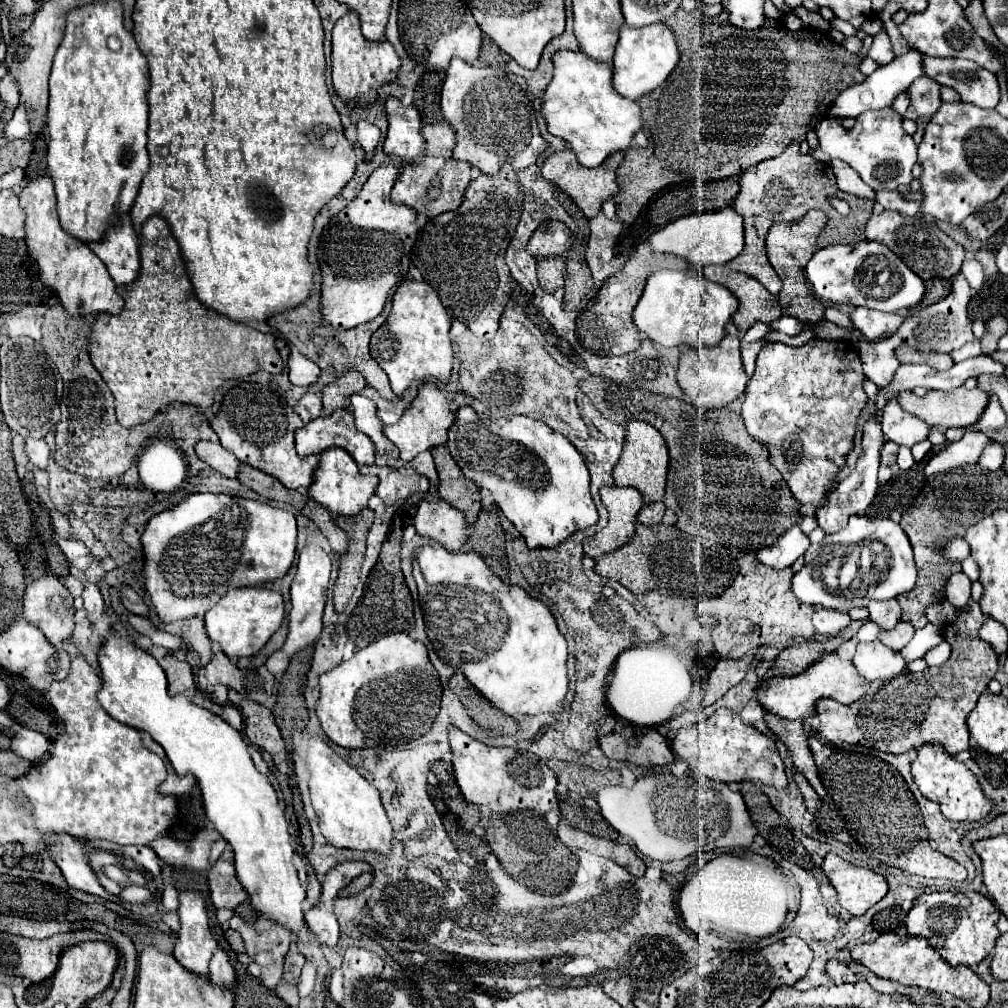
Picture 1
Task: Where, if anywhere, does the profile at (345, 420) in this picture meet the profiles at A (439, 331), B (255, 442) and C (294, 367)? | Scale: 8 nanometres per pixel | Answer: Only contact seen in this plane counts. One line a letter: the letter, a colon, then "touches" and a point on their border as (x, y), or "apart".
A: apart
B: touches (294, 441)
C: apart

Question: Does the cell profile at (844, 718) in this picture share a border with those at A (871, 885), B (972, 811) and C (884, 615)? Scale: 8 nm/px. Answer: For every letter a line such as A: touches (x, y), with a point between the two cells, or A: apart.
A: apart
B: touches (937, 743)
C: apart

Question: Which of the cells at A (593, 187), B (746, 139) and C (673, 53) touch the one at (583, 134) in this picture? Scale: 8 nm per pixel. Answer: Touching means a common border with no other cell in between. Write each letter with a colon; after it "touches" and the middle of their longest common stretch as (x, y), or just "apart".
A: touches (594, 166)
B: touches (642, 113)
C: touches (616, 90)

